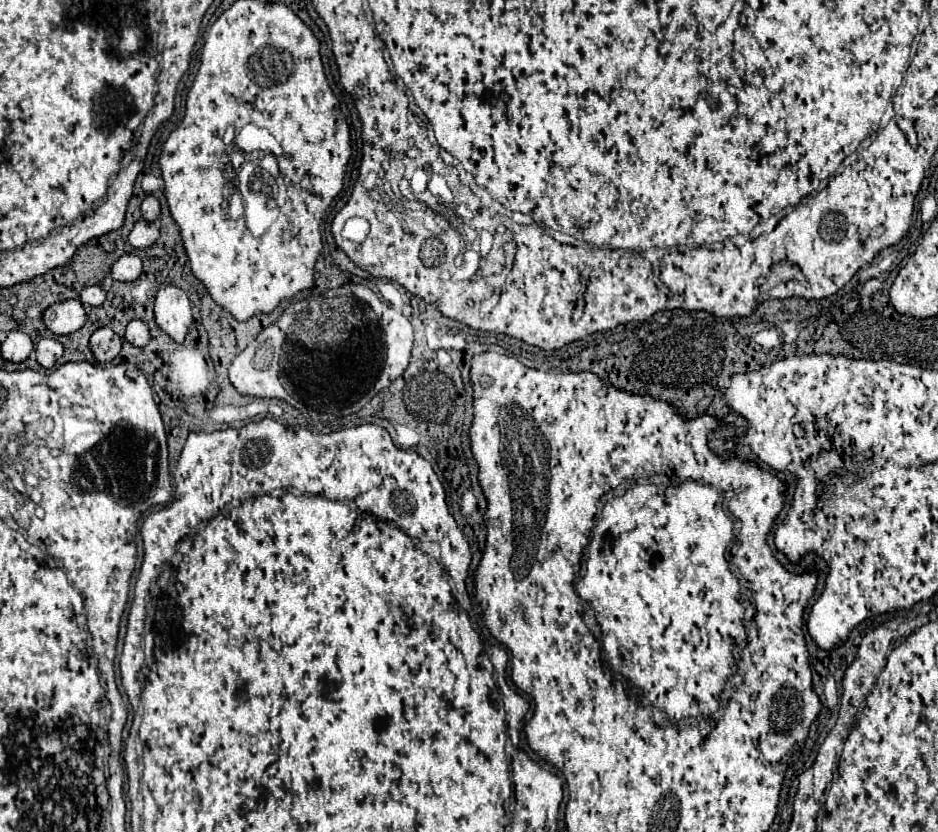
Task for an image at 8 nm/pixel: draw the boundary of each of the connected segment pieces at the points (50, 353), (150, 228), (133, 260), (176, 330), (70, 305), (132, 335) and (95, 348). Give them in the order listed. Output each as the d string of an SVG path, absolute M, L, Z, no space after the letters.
M41 339L35 347L35 353L39 365L51 369L57 363L57 359L63 355L63 345L57 339Z
M139 219L129 233L129 245L133 249L147 249L153 245L159 237L159 227L155 223L145 223L145 219Z
M123 255L111 267L111 277L115 281L135 281L141 275L141 259L137 255Z
M175 285L161 287L155 297L155 323L177 343L185 341L185 333L193 323L191 303L183 289Z
M79 299L55 303L43 311L43 323L55 335L69 335L83 327L85 311Z
M131 321L125 329L125 341L129 341L133 347L145 347L149 343L149 327L145 321Z
M101 327L91 335L89 349L93 351L93 355L99 363L111 363L119 355L121 337L113 329Z

